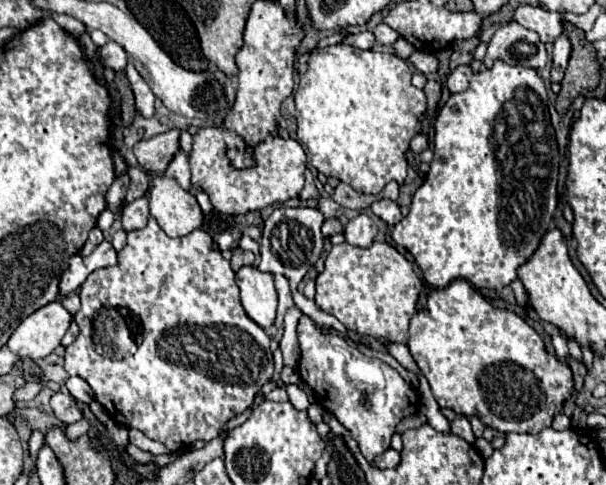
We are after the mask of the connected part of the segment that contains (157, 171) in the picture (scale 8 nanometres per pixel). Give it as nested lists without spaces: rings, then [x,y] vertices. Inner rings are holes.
[[[167,131],[161,135],[155,135],[151,139],[139,141],[133,147],[133,153],[141,165],[141,169],[153,177],[153,175],[161,175],[163,169],[169,165],[171,157],[177,153],[179,149],[179,131]]]

